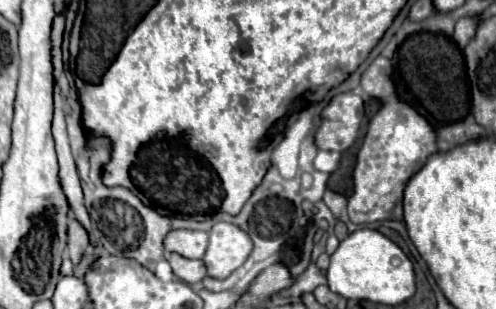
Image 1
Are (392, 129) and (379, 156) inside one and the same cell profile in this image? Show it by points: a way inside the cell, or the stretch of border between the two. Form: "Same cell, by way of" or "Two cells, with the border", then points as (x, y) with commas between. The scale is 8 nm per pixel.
Same cell, by way of (382, 141)

